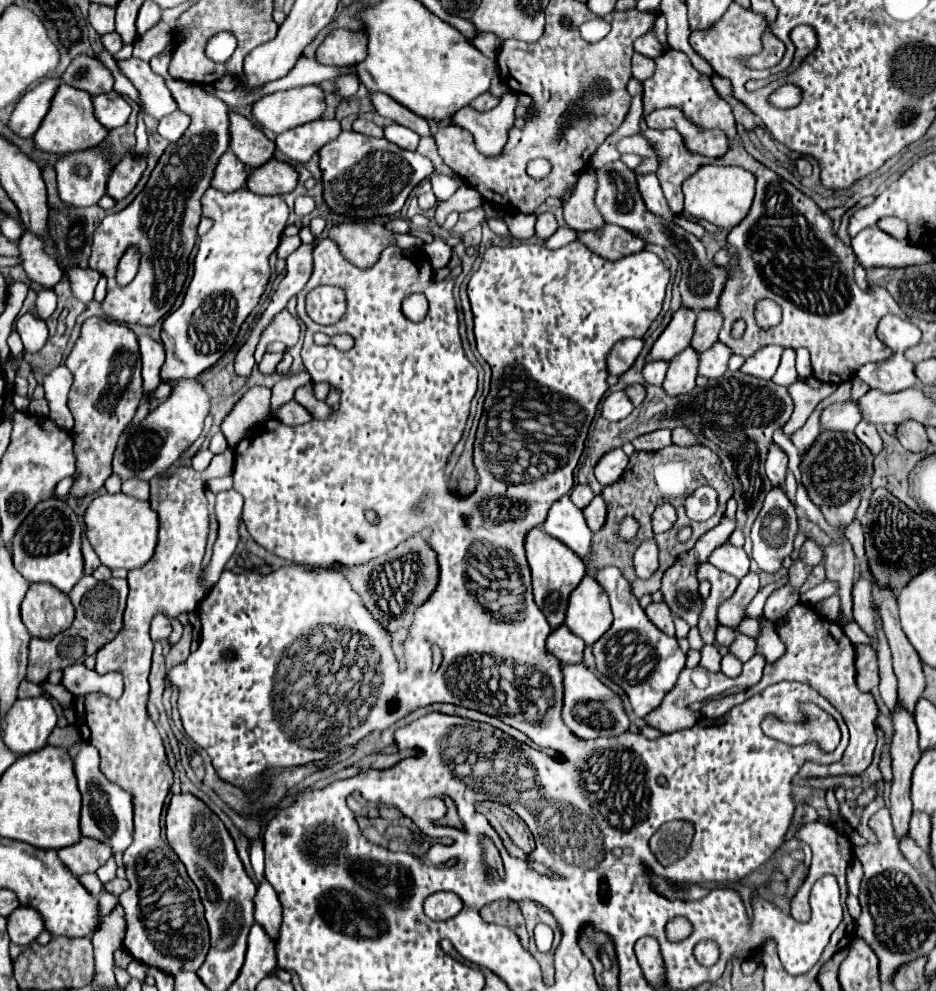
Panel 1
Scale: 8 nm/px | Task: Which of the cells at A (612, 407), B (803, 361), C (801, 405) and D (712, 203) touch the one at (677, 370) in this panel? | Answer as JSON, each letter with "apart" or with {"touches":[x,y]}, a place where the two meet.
{"A":"apart","B":"apart","C":"apart","D":"apart"}

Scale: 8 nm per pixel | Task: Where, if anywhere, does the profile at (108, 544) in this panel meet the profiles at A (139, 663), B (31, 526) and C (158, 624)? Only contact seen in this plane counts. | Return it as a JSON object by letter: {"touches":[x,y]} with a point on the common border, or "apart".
{"A":{"touches":[157,536]},"B":{"touches":[83,525]},"C":"apart"}

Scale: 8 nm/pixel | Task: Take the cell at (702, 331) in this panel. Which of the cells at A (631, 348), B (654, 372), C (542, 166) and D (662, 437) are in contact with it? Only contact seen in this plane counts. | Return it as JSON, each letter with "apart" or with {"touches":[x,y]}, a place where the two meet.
{"A":"apart","B":"apart","C":"apart","D":"apart"}

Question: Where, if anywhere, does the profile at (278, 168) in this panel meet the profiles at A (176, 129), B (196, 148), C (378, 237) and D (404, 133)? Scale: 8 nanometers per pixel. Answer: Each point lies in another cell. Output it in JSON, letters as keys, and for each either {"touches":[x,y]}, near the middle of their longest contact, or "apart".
{"A":"apart","B":"apart","C":"apart","D":"apart"}

